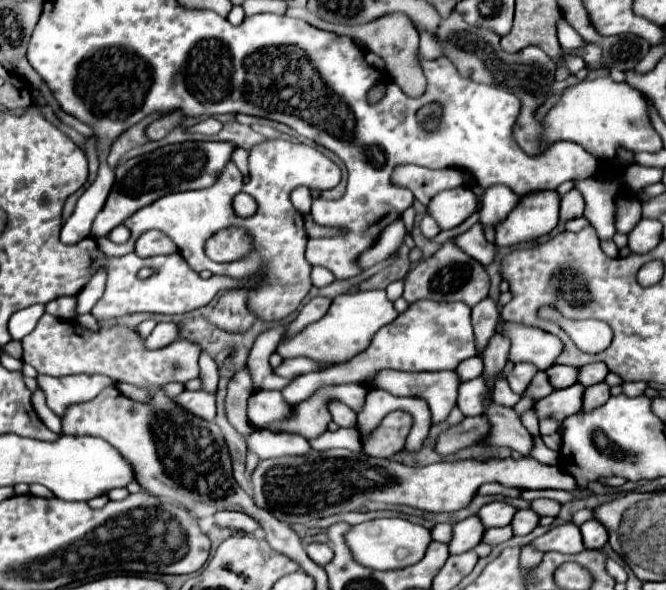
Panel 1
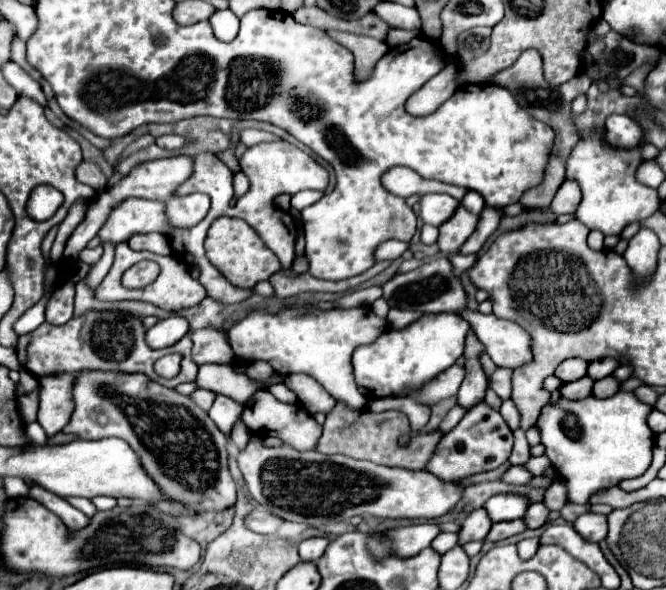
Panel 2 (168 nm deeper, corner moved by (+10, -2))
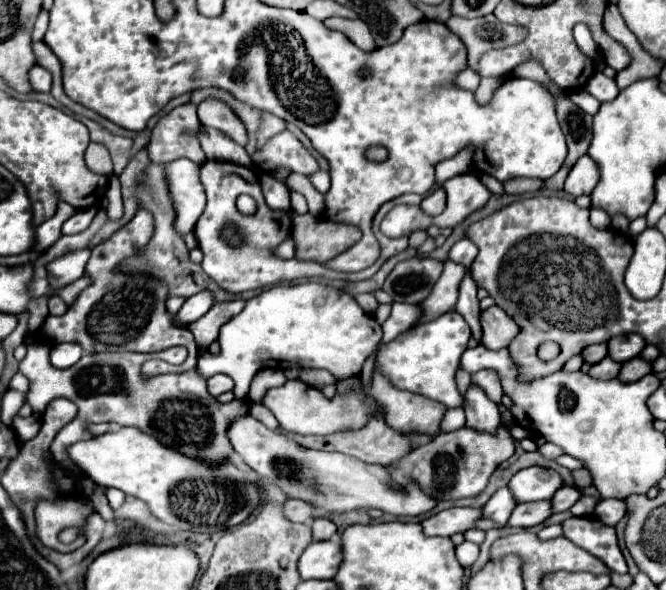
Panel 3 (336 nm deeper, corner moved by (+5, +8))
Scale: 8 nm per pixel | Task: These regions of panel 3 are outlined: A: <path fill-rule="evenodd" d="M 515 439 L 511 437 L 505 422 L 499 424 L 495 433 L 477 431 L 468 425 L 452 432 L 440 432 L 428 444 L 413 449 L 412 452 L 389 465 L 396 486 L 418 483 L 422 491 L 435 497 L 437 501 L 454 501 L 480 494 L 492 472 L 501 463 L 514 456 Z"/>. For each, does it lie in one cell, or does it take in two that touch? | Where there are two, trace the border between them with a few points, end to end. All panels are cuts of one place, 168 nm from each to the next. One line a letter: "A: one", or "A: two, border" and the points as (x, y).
A: one

